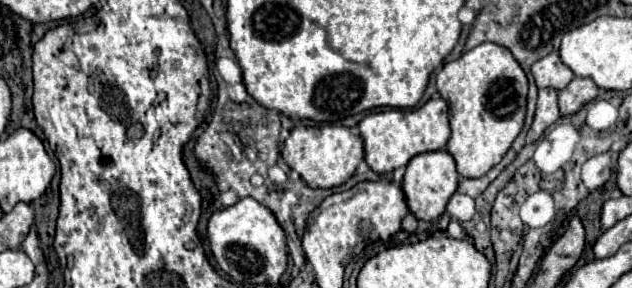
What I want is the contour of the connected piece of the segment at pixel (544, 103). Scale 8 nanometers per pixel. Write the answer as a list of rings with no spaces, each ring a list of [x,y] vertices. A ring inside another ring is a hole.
[[[539,89],[539,101],[537,101],[537,111],[531,129],[527,131],[527,143],[535,143],[543,131],[553,125],[561,117],[559,107],[557,107],[557,91],[555,89]]]

